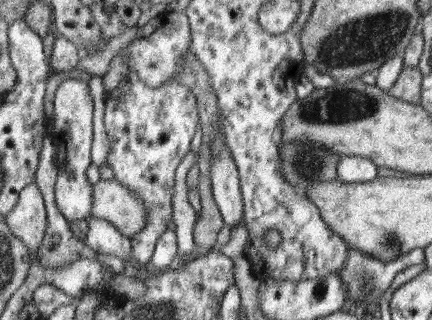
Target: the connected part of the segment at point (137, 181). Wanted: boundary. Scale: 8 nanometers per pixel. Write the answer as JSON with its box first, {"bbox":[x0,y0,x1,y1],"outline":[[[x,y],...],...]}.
{"bbox":[105,72,200,267],"outline":[[[128,72],[106,97],[105,129],[111,141],[108,167],[113,168],[114,180],[128,186],[147,209],[147,226],[131,237],[132,256],[140,266],[150,267],[158,239],[173,220],[171,199],[175,194],[177,171],[189,153],[200,122],[197,105],[191,90],[176,79],[153,88],[135,72]]]}

